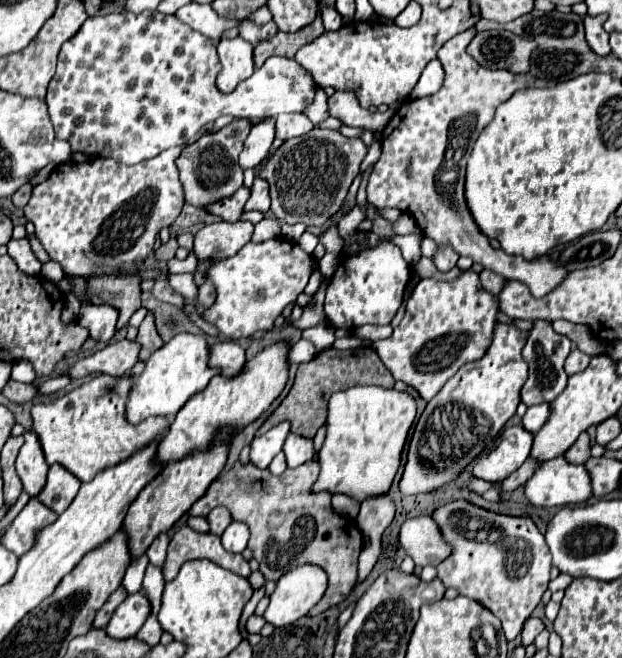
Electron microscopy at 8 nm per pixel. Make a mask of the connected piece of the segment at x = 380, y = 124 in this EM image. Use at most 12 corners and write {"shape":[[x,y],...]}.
{"shape":[[334,92],[328,114],[346,126],[384,130],[395,111],[371,113],[352,92]]}

